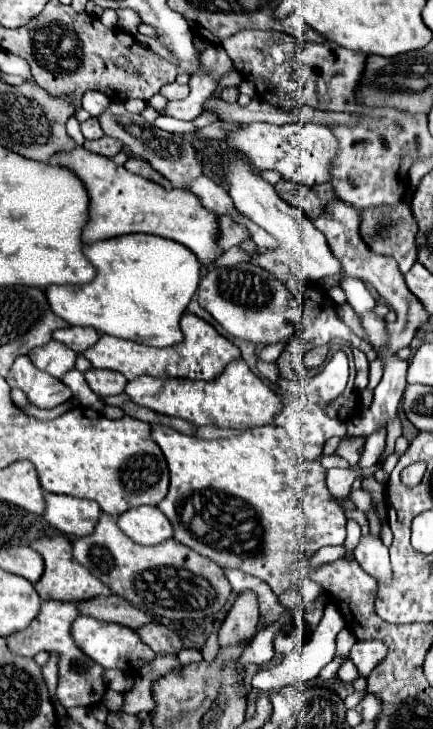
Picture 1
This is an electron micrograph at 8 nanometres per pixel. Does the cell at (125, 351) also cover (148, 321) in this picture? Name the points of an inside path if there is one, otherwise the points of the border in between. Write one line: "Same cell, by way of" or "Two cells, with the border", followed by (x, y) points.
Two cells, with the border (100, 333), (155, 348), (176, 346), (184, 340), (180, 321), (187, 311)

